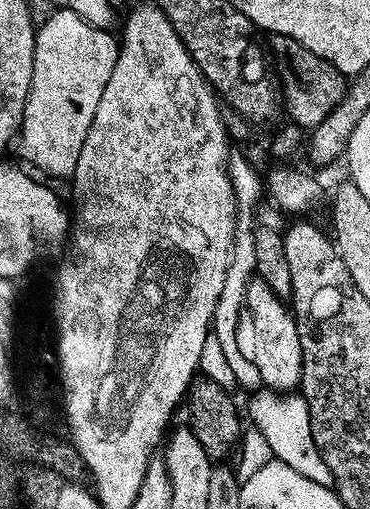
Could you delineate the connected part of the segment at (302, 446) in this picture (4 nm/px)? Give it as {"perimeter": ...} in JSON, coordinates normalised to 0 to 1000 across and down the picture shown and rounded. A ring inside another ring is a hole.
{"perimeter":[[[722,760],[700,762],[670,782],[676,784],[670,788],[670,811],[665,804],[668,825],[673,819],[681,825],[676,827],[678,833],[716,857],[738,900],[773,910],[773,917],[795,917],[795,925],[805,925],[811,933],[827,933],[832,941],[849,941],[849,949],[859,949],[884,961],[900,959],[903,933],[892,929],[892,917],[881,917],[881,902],[870,902],[870,894],[849,870],[843,833],[838,831],[838,800],[827,792],[827,784],[800,768],[759,768]]]}

